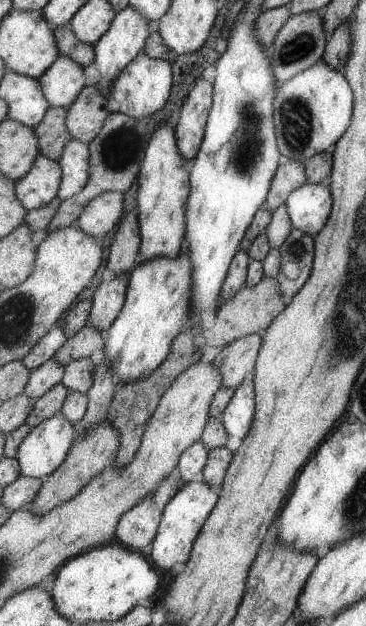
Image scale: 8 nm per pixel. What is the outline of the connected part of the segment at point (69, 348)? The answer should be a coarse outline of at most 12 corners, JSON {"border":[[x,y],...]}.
{"border":[[89,324],[56,353],[64,366],[105,350],[106,334]]}

